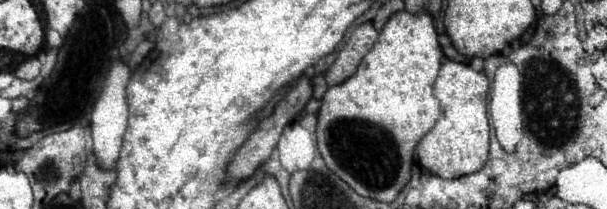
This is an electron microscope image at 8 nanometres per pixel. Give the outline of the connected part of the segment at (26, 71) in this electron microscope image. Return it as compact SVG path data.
M38 58L26 60L26 62L16 70L16 76L22 78L22 80L34 80L38 74L40 74L40 60L38 60Z

